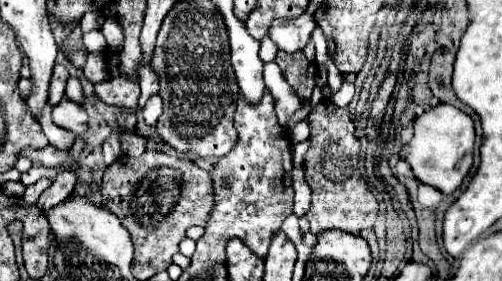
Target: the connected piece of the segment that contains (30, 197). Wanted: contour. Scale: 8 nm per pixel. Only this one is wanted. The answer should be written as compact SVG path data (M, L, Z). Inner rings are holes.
M43 178L43 180L39 180L39 182L31 184L31 186L27 186L27 190L25 190L25 194L23 194L23 202L25 202L25 204L35 204L37 198L41 196L41 192L43 192L47 186L51 186L51 180L47 180L47 178Z

